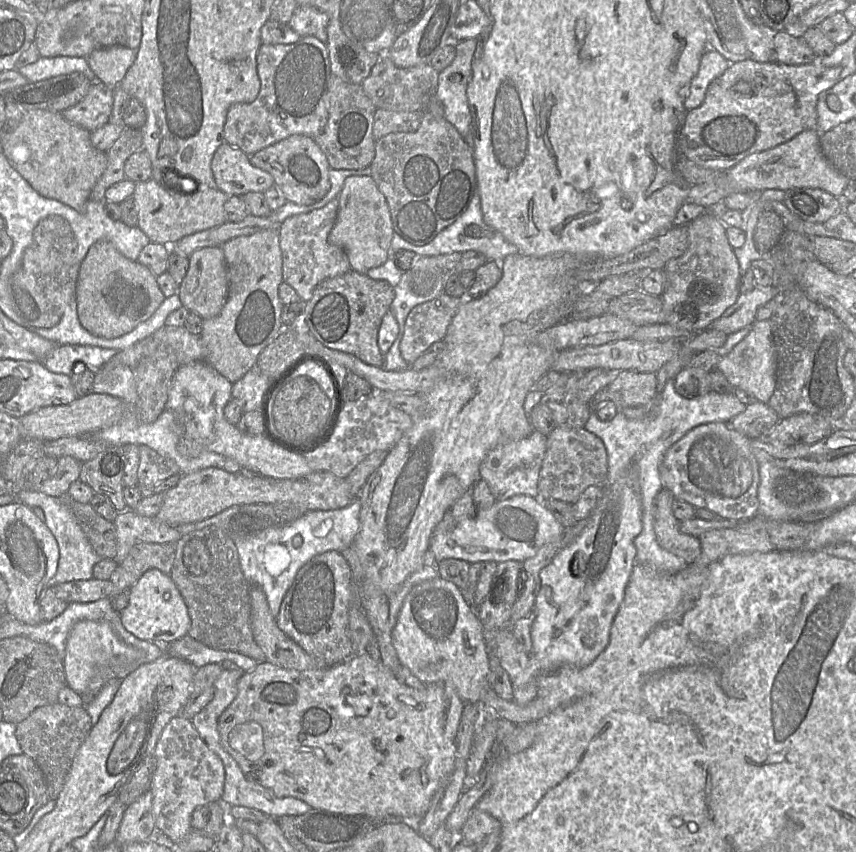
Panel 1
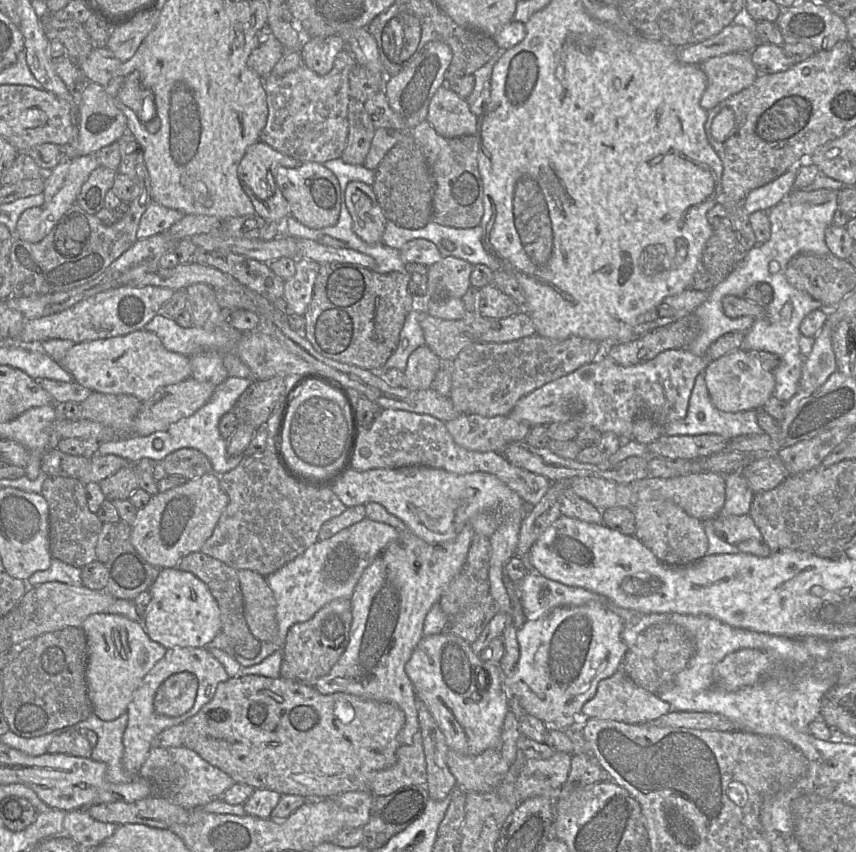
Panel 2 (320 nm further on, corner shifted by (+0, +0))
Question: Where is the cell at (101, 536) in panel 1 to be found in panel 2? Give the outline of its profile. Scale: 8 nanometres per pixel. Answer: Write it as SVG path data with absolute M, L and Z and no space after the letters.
M47 477L41 494L48 504L49 548L52 558L81 569L97 560L96 544L103 523L88 508L85 485L75 478Z

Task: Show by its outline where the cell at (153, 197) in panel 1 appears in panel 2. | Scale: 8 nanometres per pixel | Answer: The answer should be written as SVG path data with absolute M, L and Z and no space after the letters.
M153 200L141 217L137 238L144 239L167 232L184 216L183 212L164 207Z

